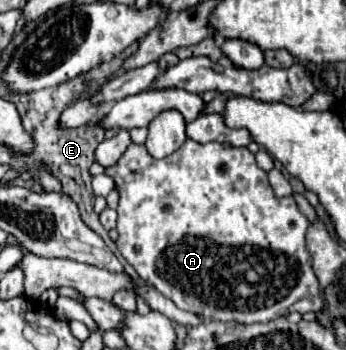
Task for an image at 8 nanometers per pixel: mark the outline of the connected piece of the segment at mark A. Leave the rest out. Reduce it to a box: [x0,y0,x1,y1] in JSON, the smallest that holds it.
[105,139,323,325]

